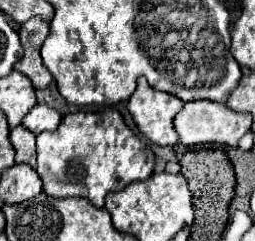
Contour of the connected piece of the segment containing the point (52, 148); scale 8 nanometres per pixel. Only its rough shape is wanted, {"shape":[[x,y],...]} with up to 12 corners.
{"shape":[[120,111],[68,113],[38,135],[50,197],[144,181],[154,153]]}

